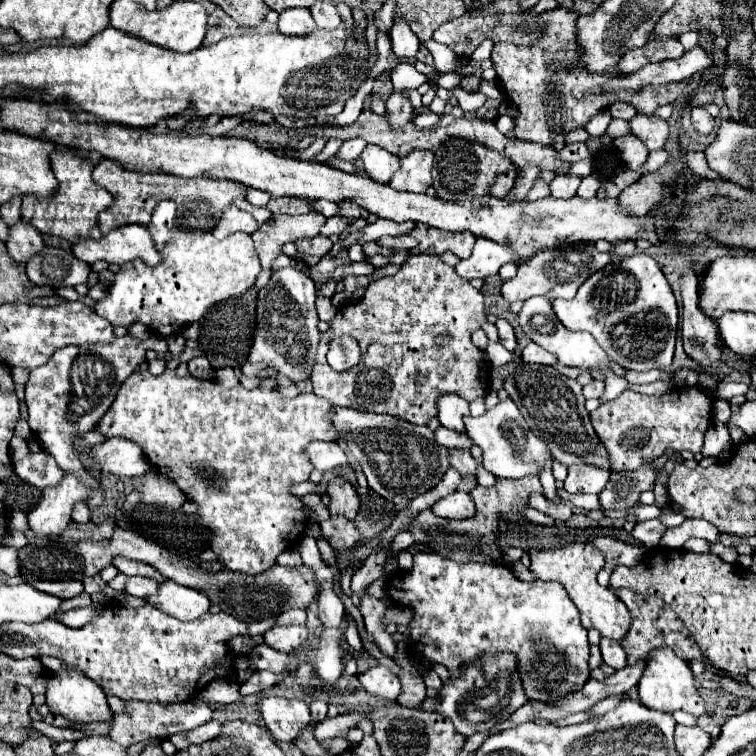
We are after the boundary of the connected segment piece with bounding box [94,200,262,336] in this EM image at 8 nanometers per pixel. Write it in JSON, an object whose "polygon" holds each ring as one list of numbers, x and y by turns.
{"polygon":[[162,200,152,214,152,220,148,224,148,232,156,244,156,248,160,248,160,264,158,266,148,266,144,264,144,260,132,260,128,264,122,264,120,270,114,274,114,282,108,288,108,294,96,302,94,312,102,318,106,318,114,328,122,326,122,328,130,328,136,322,142,322,144,326,152,328,158,334,174,334,178,332,184,324,192,324,198,322,206,310,216,304,222,302,226,298,234,298,244,294,256,280,258,272,262,270,254,242,250,238,250,234,246,232,236,232,230,234,222,240,218,240,210,230,180,230,176,226,176,204,172,200]]}

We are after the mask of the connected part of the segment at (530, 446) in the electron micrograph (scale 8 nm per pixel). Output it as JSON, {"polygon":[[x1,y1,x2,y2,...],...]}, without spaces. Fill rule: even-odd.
{"polygon":[[500,400,494,408,486,410,482,416,466,416,464,418,466,434,472,438,474,444,482,448,482,464,488,472,492,472,498,478,524,478,528,474,538,474,540,466,544,464,546,458,550,458,550,452,546,444,530,436,528,424,516,404,508,400]]}

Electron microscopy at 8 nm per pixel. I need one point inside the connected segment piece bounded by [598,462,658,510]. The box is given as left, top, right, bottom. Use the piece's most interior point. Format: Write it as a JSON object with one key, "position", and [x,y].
{"position":[623,489]}

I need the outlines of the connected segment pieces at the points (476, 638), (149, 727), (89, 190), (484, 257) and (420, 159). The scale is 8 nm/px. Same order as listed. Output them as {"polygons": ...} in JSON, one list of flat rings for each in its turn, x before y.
{"polygons":[[[418,552,410,572,402,572,386,582,388,596,398,604,412,608,414,618,410,622,410,648,414,654,422,654,432,664,440,662,450,672,464,662,474,660,486,652,512,652,518,656,518,670,524,682,524,690,530,700,556,700,560,696,578,692,590,678,588,656,590,644,586,628,580,622,576,606,568,598,566,590,558,582,522,582,508,566,502,564,458,564,440,554]],[[126,702,126,708,122,714,114,716,114,728,110,730,110,738,120,746,132,746,150,738,170,738,178,732,194,730,208,720,214,718,214,708,206,704,192,704,192,702,180,702,180,704,148,704,148,702]],[[54,150,50,156,54,176,58,180,58,188,50,198,36,198,36,196,22,196,22,220,38,228,40,232,48,232,52,236,64,238,74,242,76,236,88,236,90,228,96,226,98,212,112,206,112,194,98,186,92,180,94,162,90,158,82,158,72,150]],[[476,238,472,256,460,260,456,272,466,280,488,278,492,274,498,274,500,266,506,262,512,262,512,248,508,248,506,244,496,244,494,240]],[[412,150,410,154,400,158,400,172,396,172,396,176,392,176,388,184,404,192,426,192,432,184,432,160,432,150]]]}

